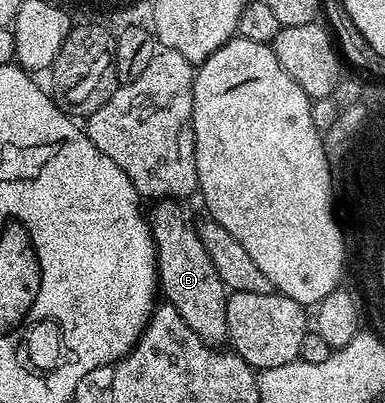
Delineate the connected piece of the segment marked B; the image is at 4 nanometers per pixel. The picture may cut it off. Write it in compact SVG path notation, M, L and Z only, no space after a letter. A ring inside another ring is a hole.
M162 199L153 207L156 208L152 215L150 211L150 226L156 246L156 277L163 298L182 313L182 321L186 321L186 325L190 325L202 341L213 345L227 344L226 305L229 292L202 245L199 230L188 224L179 202Z

